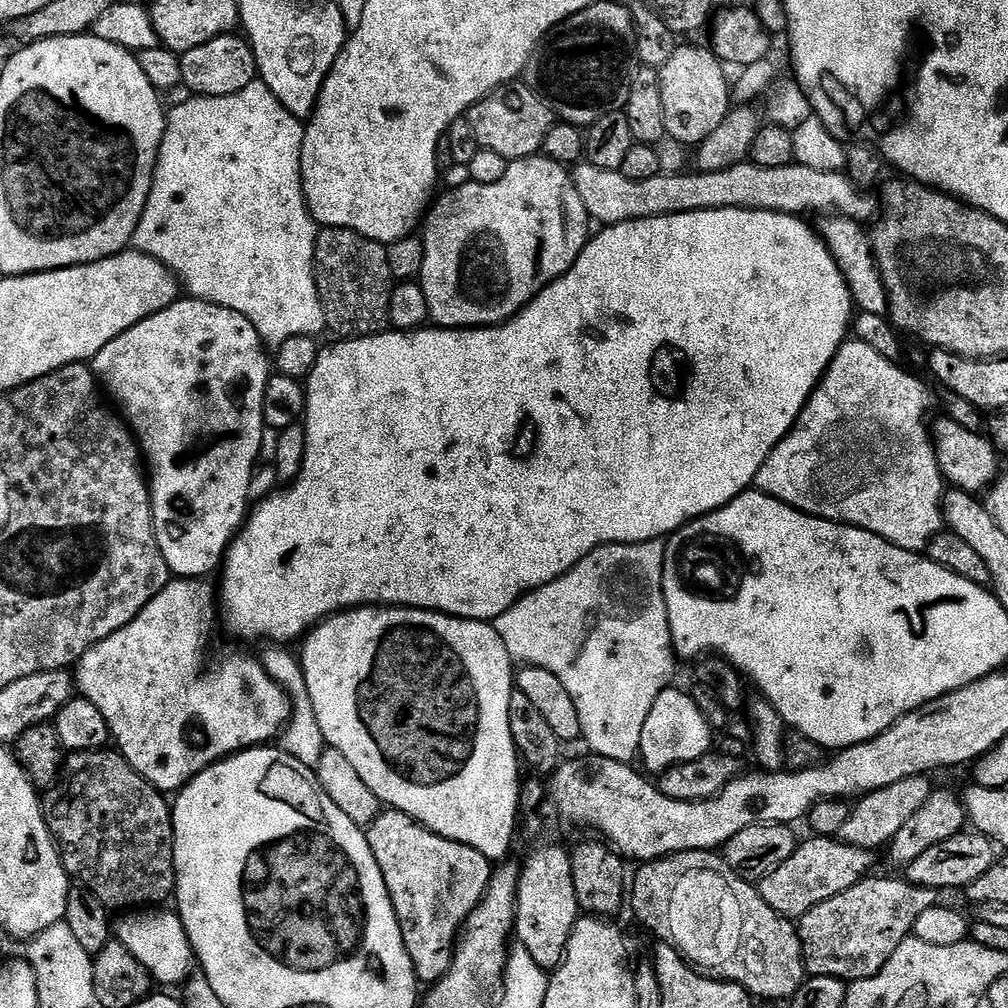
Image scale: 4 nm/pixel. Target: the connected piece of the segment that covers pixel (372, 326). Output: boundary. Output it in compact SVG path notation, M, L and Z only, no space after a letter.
M321 227L317 234L315 275L318 298L325 312L327 331L333 332L340 340L357 340L367 336L377 336L389 327L390 298L394 281L390 274L388 249L349 228Z

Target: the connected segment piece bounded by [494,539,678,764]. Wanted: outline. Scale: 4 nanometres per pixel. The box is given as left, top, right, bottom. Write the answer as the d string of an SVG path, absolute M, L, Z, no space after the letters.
M663 539L647 540L637 544L603 544L602 547L595 548L593 552L583 556L564 576L560 576L554 582L550 582L541 588L535 588L534 591L525 594L518 602L514 602L514 606L510 606L510 610L506 610L494 621L496 632L502 638L502 642L506 642L506 650L512 655L513 661L517 665L550 670L550 674L556 675L558 682L562 682L562 686L566 686L570 698L574 698L574 706L578 706L583 743L588 743L592 747L589 749L595 755L605 756L623 764L635 761L639 757L639 742L642 738L642 728L646 723L646 718L650 715L655 699L673 683L672 675L676 672L676 664L678 665L678 657L672 651L670 622L668 621L666 598L662 586L664 546L665 541Z

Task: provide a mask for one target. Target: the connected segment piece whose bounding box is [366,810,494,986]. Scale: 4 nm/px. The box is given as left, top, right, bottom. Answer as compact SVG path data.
M381 811L375 822L367 825L366 835L370 842L370 850L374 850L378 870L382 870L382 878L386 882L390 902L400 923L402 938L410 954L410 962L416 971L416 979L421 985L431 986L450 970L456 941L468 920L468 915L476 909L488 889L494 871L493 865L485 856L478 854L478 850L462 842L454 842L434 834L429 828L422 827L417 820L407 816L405 812Z

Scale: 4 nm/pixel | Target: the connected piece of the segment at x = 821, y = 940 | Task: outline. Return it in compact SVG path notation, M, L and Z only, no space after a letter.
M869 875L860 880L850 890L842 890L834 894L834 898L826 898L826 902L818 902L814 910L799 917L798 931L800 945L804 955L804 971L808 976L829 976L845 982L865 980L882 970L886 962L890 962L890 954L902 946L902 942L913 935L912 927L918 922L918 914L937 907L937 889L918 886L907 878L891 880L888 876Z

